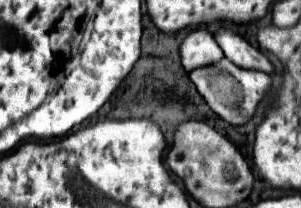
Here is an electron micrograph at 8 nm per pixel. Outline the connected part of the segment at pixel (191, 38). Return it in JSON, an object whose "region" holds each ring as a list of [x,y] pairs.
{"region":[[[205,28],[189,32],[181,44],[181,62],[187,72],[217,64],[223,58],[225,58],[223,50]]]}

